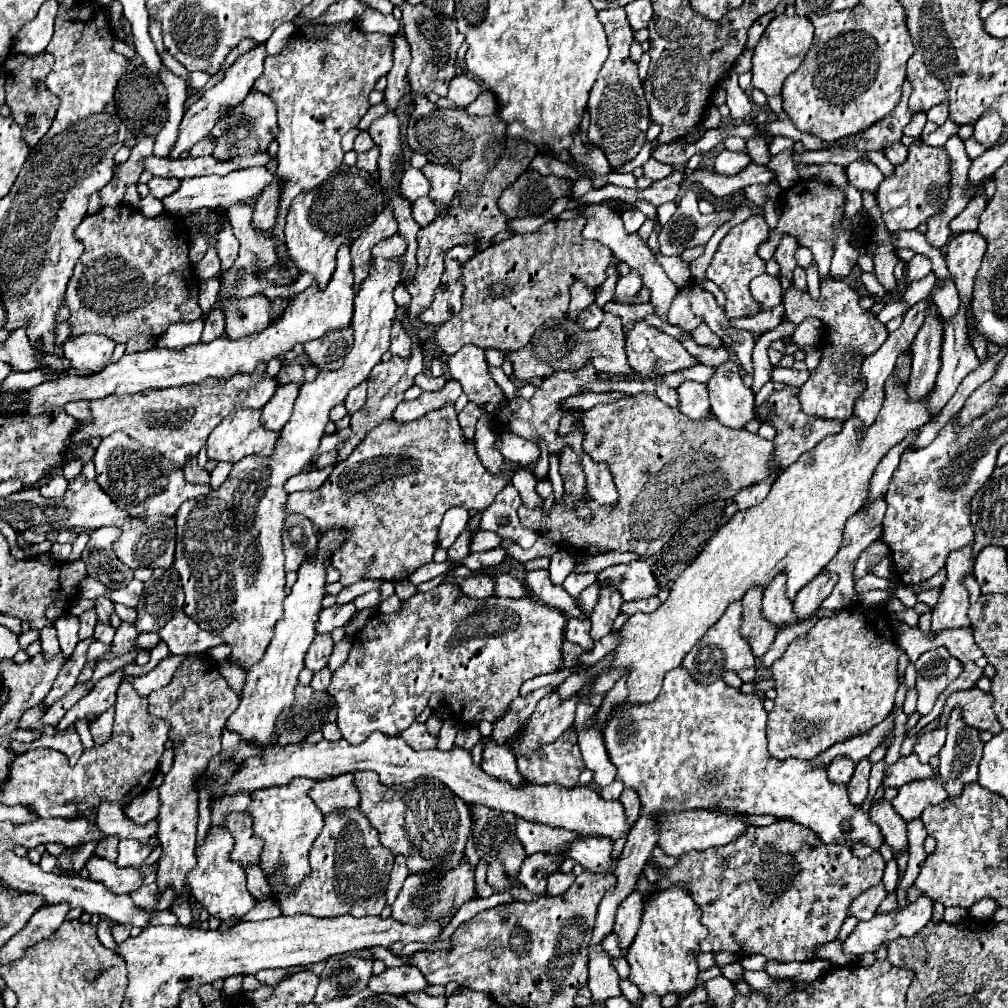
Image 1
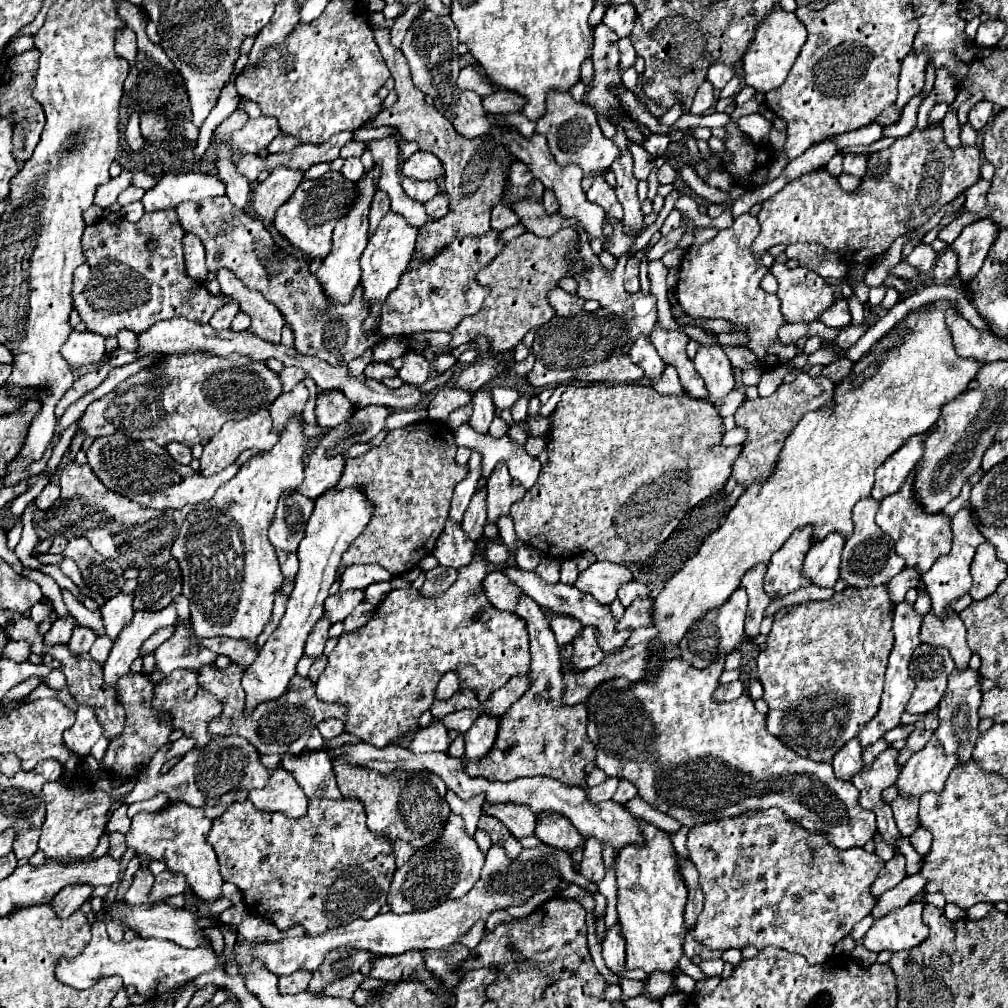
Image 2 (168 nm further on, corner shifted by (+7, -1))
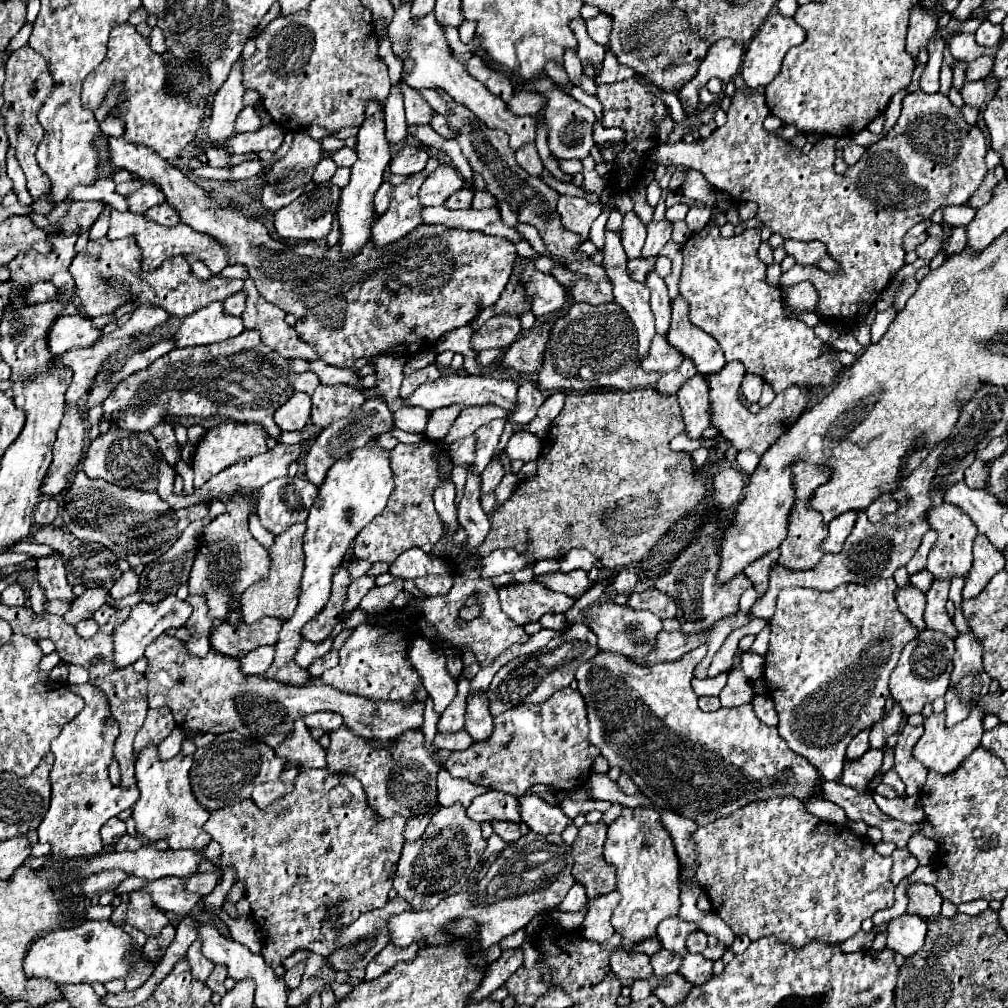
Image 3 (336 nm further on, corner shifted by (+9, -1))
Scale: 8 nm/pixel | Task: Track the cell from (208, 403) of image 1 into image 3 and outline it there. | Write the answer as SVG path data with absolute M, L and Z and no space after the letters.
M244 329L238 337L220 343L174 349L168 355L156 359L146 369L136 371L130 377L122 379L122 383L104 401L104 417L112 419L114 425L122 425L122 429L128 431L148 431L154 425L162 423L166 415L180 415L180 417L220 415L224 419L230 417L240 423L260 423L276 439L280 435L280 429L272 417L274 411L278 411L294 395L296 377L298 373L290 369L290 359L284 359L274 349L264 345L256 331Z

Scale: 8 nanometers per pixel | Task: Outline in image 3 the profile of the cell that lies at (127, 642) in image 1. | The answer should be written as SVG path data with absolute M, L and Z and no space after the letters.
M130 569L130 571L122 573L122 577L112 585L110 595L112 595L114 599L122 599L122 597L132 595L132 593L136 593L136 591L138 591L138 575L134 573L134 569Z

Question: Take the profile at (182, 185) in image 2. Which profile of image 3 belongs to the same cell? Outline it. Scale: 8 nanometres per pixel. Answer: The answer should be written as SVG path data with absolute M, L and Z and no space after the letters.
M144 183L138 191L126 197L132 213L146 213L150 207L164 203L164 193L154 183Z

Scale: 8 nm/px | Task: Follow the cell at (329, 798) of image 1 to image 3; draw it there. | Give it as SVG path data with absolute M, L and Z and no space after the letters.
M298 719L294 723L294 729L286 735L286 739L274 749L278 757L290 761L290 763L300 763L304 767L326 767L326 753L320 747L316 739L310 737L308 727L304 725L304 719Z

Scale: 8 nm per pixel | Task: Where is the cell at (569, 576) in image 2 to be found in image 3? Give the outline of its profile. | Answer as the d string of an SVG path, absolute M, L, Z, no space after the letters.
M572 549L568 551L562 559L560 559L560 571L570 571L570 569L584 569L584 571L590 571L594 569L596 565L600 565L600 561L584 551L584 549Z

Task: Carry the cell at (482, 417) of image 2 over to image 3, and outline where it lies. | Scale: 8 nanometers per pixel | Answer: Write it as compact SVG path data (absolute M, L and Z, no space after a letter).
M496 419L474 433L476 435L476 465L474 465L476 473L482 473L482 469L486 469L486 465L494 457L506 423L508 419Z

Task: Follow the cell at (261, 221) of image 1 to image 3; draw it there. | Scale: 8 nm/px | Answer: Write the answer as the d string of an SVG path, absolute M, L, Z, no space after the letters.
M300 131L296 133L294 137L294 143L292 143L292 149L278 161L274 161L272 169L268 171L268 183L262 191L262 205L268 209L268 211L278 211L280 207L292 203L296 197L302 195L304 187L312 181L312 173L314 173L314 167L320 163L320 157L322 157L324 149L322 149L322 143L312 139L306 131Z

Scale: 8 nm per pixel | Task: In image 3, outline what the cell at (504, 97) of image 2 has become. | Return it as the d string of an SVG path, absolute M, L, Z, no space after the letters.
M522 91L512 97L508 109L514 111L516 115L538 115L544 111L544 105L546 105L544 95L538 95L534 91Z

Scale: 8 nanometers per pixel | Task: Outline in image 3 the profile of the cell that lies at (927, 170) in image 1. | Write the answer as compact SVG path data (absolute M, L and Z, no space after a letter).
M736 89L732 105L728 109L726 125L714 129L708 139L698 139L694 143L660 143L650 155L650 163L662 163L666 167L682 165L686 169L700 171L718 191L728 193L734 201L754 201L758 205L756 217L764 221L764 225L772 233L780 233L784 239L822 241L828 249L828 255L840 265L840 269L836 273L826 273L812 265L796 265L790 271L782 273L780 287L810 281L818 293L816 313L820 317L830 317L848 325L856 325L860 307L864 303L876 303L878 295L906 265L906 251L902 247L902 239L908 229L912 229L920 221L930 219L930 215L938 207L964 205L974 195L988 171L984 163L984 155L988 151L986 137L978 125L970 125L964 121L962 111L954 107L944 93L928 95L922 91L914 91L906 95L896 125L888 133L884 133L878 143L866 147L866 153L860 157L860 161L840 175L834 171L834 161L831 159L831 154L835 154L837 137L824 136L820 143L810 149L810 153L802 153L786 139L778 137L774 131L766 131L762 127L762 121L768 113L770 111L762 93L746 95Z

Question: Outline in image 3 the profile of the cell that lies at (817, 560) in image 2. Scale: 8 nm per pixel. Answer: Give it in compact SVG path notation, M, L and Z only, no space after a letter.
M848 511L848 513L842 513L842 515L834 517L834 521L830 521L830 533L828 533L826 541L822 543L822 549L826 553L838 553L842 549L846 537L854 529L856 519L858 519L856 511Z

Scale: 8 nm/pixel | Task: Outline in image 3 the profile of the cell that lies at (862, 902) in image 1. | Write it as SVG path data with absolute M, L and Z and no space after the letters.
M896 849L892 853L892 859L894 859L894 867L892 867L892 873L890 873L890 881L894 885L898 885L904 877L912 875L914 869L918 867L918 859L908 849Z

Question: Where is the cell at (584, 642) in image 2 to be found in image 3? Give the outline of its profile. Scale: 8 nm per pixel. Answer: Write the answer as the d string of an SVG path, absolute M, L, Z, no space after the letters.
M576 621L564 635L554 637L546 647L506 663L496 673L494 681L488 687L490 713L496 717L508 709L522 705L522 703L536 703L536 705L544 703L552 693L556 693L562 687L568 687L574 679L574 671L578 669L578 665L592 659L598 651L600 649L596 645L594 631L586 623Z

